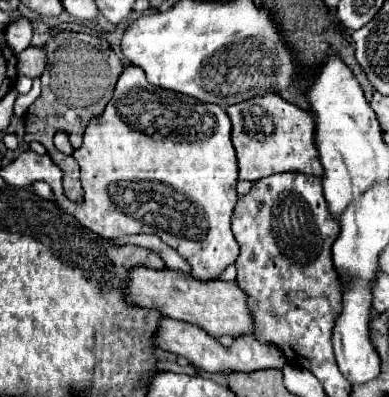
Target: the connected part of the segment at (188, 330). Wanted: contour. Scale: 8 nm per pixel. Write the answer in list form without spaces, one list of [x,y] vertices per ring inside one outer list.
[[[165,317],[159,325],[157,345],[165,351],[171,351],[175,355],[189,359],[189,363],[209,373],[253,373],[261,369],[283,369],[285,365],[285,355],[275,345],[259,343],[253,337],[241,337],[241,339],[235,339],[229,349],[225,349],[217,339],[209,337],[201,327],[185,321],[169,319],[169,317]]]

